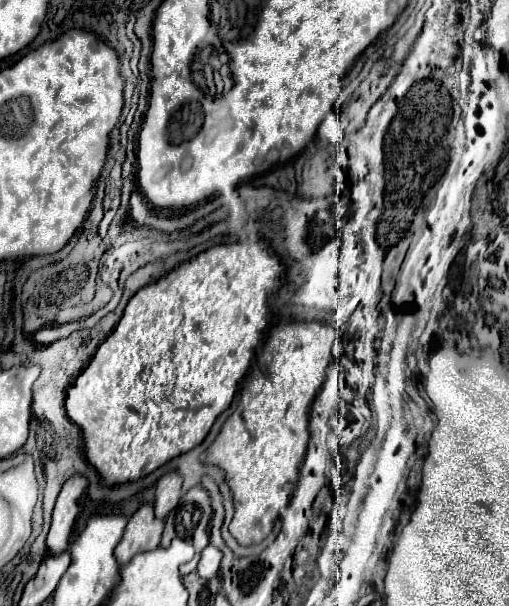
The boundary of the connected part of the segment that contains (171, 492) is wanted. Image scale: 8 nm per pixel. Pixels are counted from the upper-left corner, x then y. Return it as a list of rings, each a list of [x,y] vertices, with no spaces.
[[[170,471],[162,475],[156,483],[156,515],[158,519],[164,519],[180,501],[182,497],[182,475],[178,471]]]

